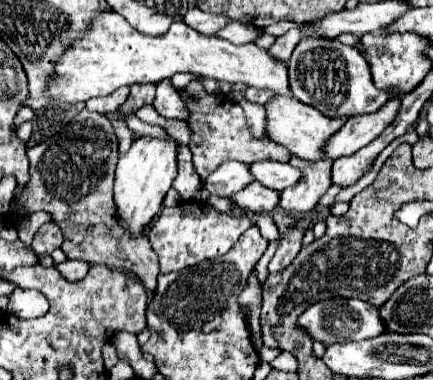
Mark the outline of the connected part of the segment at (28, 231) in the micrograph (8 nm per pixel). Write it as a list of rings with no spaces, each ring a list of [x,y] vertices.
[[[40,211],[31,214],[24,220],[20,229],[18,229],[18,233],[20,233],[20,241],[22,241],[26,247],[30,246],[39,227],[47,222],[50,222],[48,213]]]

